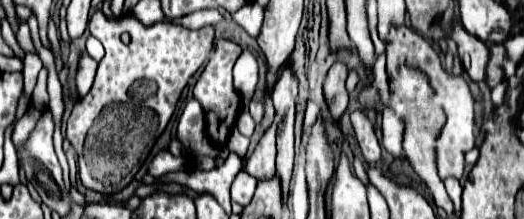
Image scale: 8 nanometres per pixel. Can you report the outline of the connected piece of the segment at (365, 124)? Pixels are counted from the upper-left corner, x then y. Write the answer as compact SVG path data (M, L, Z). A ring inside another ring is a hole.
M354 111L352 115L352 127L354 127L354 135L356 135L356 141L360 145L360 153L364 157L366 163L376 163L380 161L380 143L378 143L378 137L376 137L376 131L374 131L374 125L372 121L368 119L368 115L364 111Z

